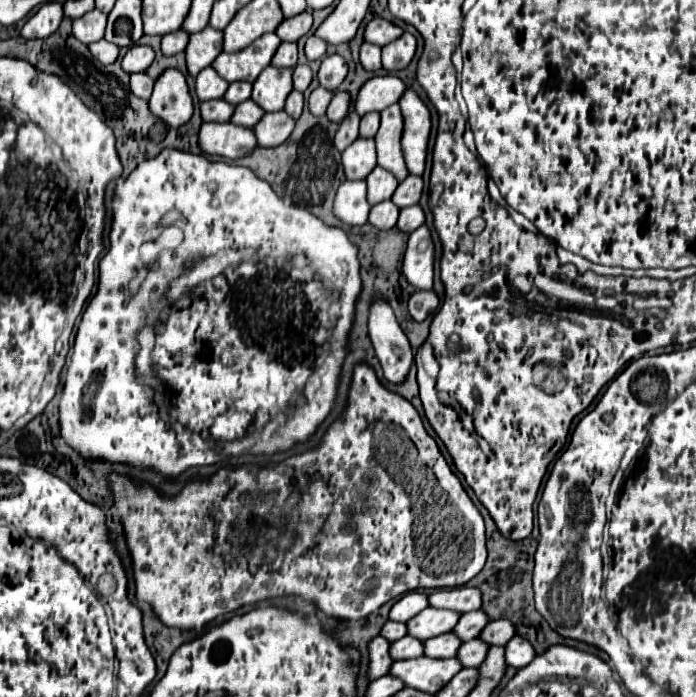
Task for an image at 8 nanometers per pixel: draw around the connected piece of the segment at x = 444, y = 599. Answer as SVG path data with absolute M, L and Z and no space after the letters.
M475 587L435 591L429 595L429 605L439 609L453 609L459 613L475 611L475 609L481 609L481 591Z

